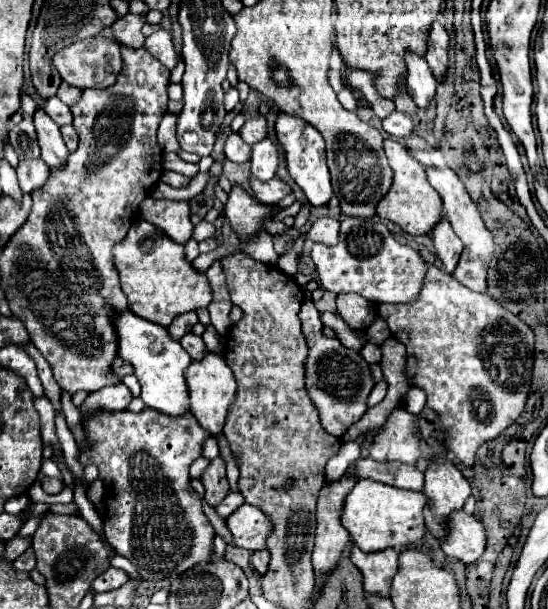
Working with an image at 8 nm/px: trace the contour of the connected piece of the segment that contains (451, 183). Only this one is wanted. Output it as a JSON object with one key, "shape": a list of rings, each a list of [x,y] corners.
{"shape":[[[425,166],[427,178],[431,182],[431,186],[439,192],[441,200],[443,200],[443,212],[447,214],[455,234],[461,238],[463,242],[463,252],[461,258],[457,262],[457,268],[453,270],[453,278],[459,280],[461,284],[465,284],[467,288],[475,290],[475,292],[485,292],[487,284],[485,284],[485,276],[487,276],[487,266],[493,258],[493,236],[489,234],[489,230],[485,228],[479,210],[475,206],[475,202],[469,198],[463,182],[459,180],[459,176],[451,170],[451,168],[439,168],[439,166]]]}

